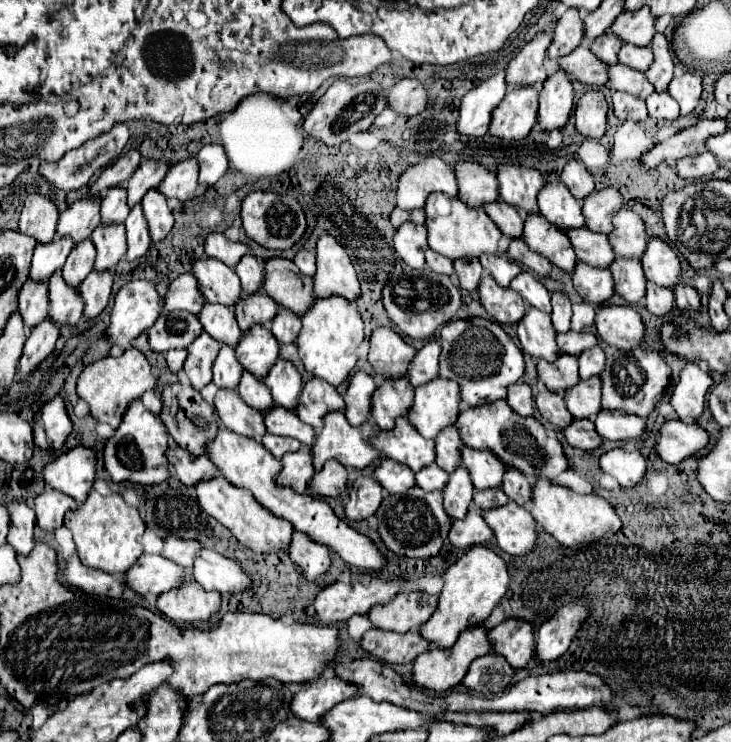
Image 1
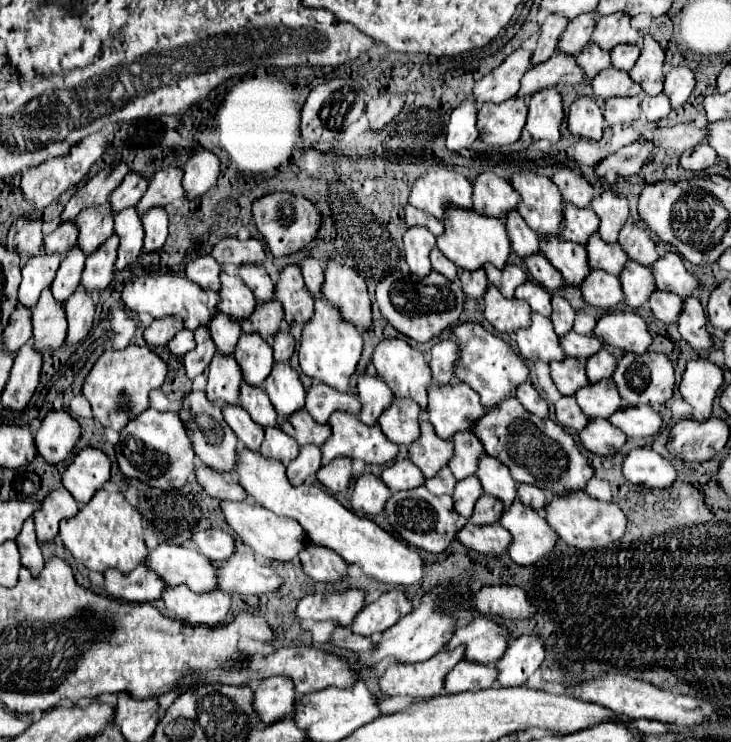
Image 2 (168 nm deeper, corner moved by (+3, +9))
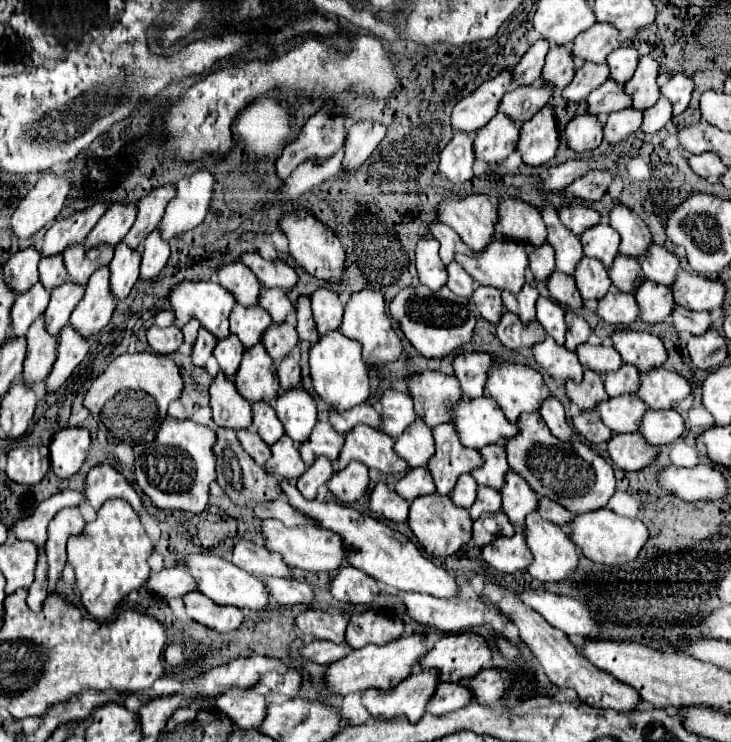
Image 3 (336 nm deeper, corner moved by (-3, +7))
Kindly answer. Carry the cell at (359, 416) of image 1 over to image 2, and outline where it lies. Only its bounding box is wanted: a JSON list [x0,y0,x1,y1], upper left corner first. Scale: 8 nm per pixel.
[358,375,392,425]

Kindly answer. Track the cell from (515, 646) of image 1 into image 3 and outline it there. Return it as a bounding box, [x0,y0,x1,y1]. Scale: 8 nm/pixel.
[418,631,490,683]

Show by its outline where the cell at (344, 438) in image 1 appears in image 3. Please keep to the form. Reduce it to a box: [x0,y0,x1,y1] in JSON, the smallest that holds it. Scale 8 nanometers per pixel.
[338,425,408,475]

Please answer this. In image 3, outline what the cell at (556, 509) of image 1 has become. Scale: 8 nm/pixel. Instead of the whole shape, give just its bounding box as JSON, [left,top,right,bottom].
[572,509,650,565]

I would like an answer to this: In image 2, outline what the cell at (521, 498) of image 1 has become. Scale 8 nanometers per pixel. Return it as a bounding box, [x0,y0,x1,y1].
[518,485,546,509]

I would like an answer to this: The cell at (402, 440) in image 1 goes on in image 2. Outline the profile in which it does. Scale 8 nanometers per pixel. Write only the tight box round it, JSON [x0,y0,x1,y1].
[408,419,452,477]

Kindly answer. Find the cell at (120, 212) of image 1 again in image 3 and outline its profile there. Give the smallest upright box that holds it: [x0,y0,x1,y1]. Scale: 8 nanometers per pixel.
[62,245,114,285]

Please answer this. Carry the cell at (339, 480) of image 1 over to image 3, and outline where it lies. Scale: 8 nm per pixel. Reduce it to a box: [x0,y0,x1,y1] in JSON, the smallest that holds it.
[328,463,368,503]

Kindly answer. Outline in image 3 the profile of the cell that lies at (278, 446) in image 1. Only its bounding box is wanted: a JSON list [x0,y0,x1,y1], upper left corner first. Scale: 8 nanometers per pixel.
[264,435,306,481]

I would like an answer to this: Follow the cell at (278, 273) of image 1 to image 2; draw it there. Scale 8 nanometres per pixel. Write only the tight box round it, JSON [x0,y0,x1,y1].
[274,265,314,323]

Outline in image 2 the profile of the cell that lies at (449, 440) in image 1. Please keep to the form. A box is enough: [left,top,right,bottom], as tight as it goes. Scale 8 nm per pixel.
[448,431,484,479]

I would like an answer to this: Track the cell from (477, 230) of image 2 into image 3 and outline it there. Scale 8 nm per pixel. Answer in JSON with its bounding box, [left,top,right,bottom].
[456,239,528,295]

